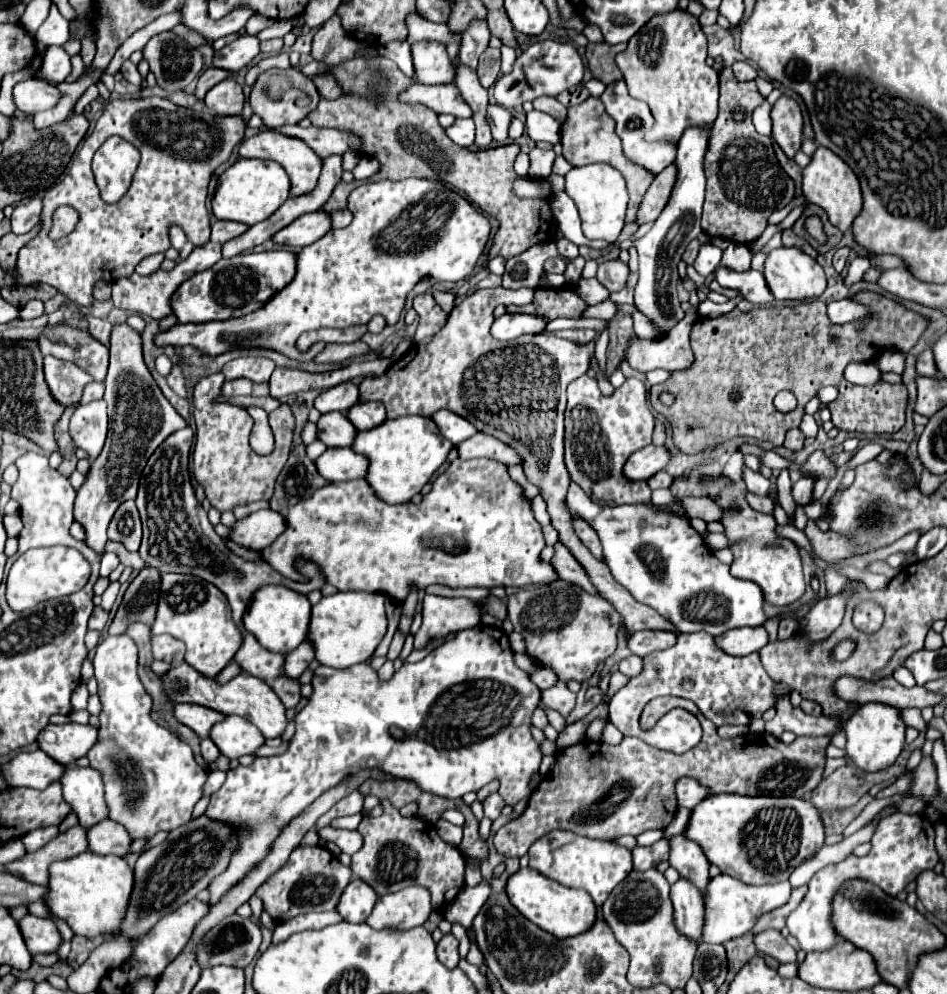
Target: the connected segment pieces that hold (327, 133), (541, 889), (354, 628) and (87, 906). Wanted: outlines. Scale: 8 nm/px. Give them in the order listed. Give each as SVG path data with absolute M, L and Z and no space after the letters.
M283 125L283 127L275 127L273 131L305 141L319 157L343 155L345 151L357 151L359 147L359 141L355 139L355 135L349 135L347 131L337 131L337 129L319 129L319 127L303 129L299 125Z
M529 867L519 869L517 873L513 873L507 879L505 891L507 891L507 897L509 897L511 905L523 917L527 917L537 927L549 931L551 935L557 935L559 939L585 933L597 919L597 907L595 907L593 899L589 899L589 895L585 891L567 889L567 887L559 885L557 881L551 881L549 877L543 877L539 871L529 869Z
M337 591L335 595L323 597L317 605L311 607L307 639L311 641L315 659L321 665L327 665L333 669L345 669L345 667L351 667L353 663L367 661L373 655L373 651L377 649L377 645L381 643L385 631L387 631L387 617L385 617L385 607L383 607L383 595L363 593L363 591Z
M85 851L73 859L55 861L49 865L49 883L43 897L49 913L65 921L75 935L81 937L105 937L117 931L119 921L125 915L125 907L133 889L133 871L123 857L117 855L93 855Z

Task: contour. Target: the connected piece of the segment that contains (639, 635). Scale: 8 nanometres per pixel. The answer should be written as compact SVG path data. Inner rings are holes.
M637 631L629 637L629 651L643 657L649 651L671 647L675 639L673 631Z

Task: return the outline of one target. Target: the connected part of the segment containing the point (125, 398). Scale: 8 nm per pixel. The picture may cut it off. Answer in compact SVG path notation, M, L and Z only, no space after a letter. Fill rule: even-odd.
M127 323L113 325L111 347L109 347L109 371L107 371L107 377L103 383L105 383L105 397L103 399L107 401L107 409L109 409L109 435L107 435L107 441L105 441L101 455L93 461L91 471L89 471L85 483L81 485L81 489L77 491L77 499L75 499L75 521L81 523L85 529L85 535L87 535L85 543L93 551L97 551L99 555L103 555L103 549L107 543L107 527L109 527L113 513L117 511L117 507L123 501L135 499L139 477L143 473L147 459L173 431L187 427L185 419L171 407L171 403L165 399L165 395L157 387L155 379L151 377L149 369L145 367L143 353L141 353L141 335L135 329L131 329Z

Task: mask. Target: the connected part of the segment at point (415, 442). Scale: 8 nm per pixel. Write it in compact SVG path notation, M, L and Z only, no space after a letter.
M397 417L387 419L381 425L359 431L351 449L359 455L365 455L369 461L365 481L373 489L373 493L385 503L405 503L413 495L421 491L421 487L429 481L429 477L441 467L451 451L451 443L441 439L437 425L425 417Z

